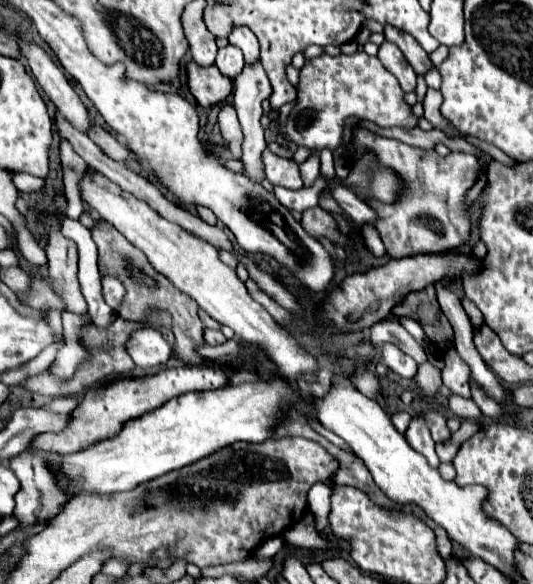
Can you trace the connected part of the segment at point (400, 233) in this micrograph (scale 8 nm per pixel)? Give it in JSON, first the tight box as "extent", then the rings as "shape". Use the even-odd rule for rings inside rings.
{"extent":[356,130,480,258],"shape":[[[356,130],[358,156],[366,148],[372,148],[380,162],[394,168],[404,180],[404,194],[396,204],[384,204],[378,200],[368,202],[378,210],[378,224],[374,224],[384,240],[386,252],[392,258],[404,258],[414,254],[436,254],[448,248],[456,248],[468,238],[470,222],[464,208],[464,192],[474,184],[480,164],[476,156],[450,152],[448,156],[438,156],[434,150],[420,150],[398,140],[374,136],[366,130]]]}

